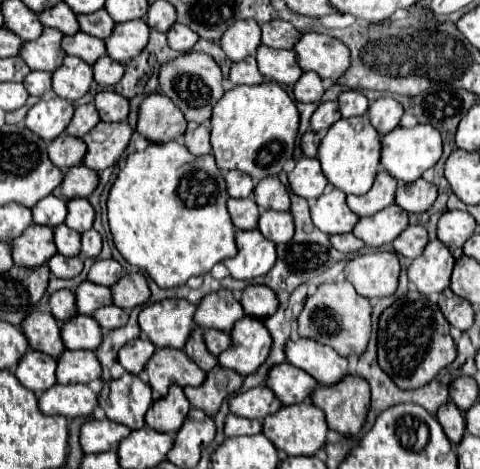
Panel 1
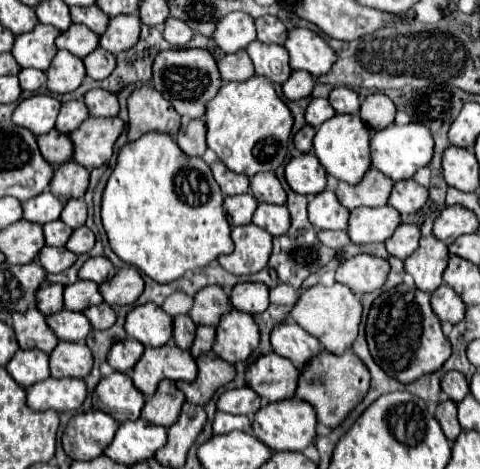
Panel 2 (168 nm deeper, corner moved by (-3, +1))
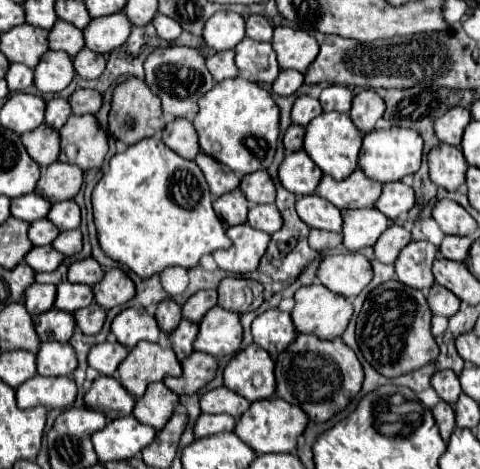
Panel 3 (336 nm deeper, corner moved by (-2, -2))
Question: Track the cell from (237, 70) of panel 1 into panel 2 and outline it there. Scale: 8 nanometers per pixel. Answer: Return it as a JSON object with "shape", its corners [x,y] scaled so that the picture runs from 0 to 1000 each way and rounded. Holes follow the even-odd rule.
{"shape":[[[510,107],[473,115],[465,128],[456,128],[456,154],[473,175],[515,175],[523,162],[531,162],[531,145]]]}

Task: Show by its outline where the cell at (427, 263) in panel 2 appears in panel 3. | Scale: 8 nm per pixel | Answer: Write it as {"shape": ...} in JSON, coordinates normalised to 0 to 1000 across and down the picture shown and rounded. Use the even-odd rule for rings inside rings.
{"shape":[[[854,514],[821,557],[833,603],[875,620],[892,620],[904,608],[900,561],[913,548],[913,527],[896,514]]]}

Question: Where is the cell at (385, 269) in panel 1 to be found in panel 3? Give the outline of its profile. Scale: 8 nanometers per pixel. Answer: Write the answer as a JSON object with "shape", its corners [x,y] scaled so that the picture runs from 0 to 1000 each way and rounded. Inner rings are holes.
{"shape":[[[754,539],[675,548],[658,578],[675,612],[721,638],[738,638],[775,599],[775,586],[771,557]]]}

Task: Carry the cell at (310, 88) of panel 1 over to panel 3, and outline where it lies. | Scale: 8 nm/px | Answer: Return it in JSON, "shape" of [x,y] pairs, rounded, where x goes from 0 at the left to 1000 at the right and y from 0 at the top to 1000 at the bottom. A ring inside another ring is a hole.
{"shape":[[[588,147],[567,177],[567,194],[575,203],[613,203],[629,177],[633,177],[633,160],[625,151]]]}

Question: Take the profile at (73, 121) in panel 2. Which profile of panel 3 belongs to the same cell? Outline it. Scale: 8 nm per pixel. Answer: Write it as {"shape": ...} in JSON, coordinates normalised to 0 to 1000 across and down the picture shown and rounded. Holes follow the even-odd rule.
{"shape":[[[138,211],[96,215],[96,254],[92,254],[96,267],[104,267],[113,275],[125,275],[146,245],[150,245],[150,232],[146,232],[146,220]]]}

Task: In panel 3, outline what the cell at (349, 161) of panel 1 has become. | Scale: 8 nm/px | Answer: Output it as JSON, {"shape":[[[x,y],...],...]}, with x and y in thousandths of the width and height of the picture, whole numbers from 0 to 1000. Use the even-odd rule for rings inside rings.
{"shape":[[[667,241],[638,267],[633,288],[633,322],[646,339],[696,382],[717,382],[746,356],[746,326],[750,326],[750,284],[738,271],[725,241]]]}

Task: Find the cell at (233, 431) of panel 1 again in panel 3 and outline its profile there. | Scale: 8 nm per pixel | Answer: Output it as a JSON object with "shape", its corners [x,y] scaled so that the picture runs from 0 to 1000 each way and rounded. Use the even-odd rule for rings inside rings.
{"shape":[[[417,885],[404,906],[408,932],[433,932],[463,919],[488,919],[492,893],[483,885]]]}

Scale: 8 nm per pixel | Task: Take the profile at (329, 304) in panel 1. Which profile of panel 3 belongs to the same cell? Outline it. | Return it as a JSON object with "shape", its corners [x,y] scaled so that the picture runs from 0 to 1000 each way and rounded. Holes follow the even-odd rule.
{"shape":[[[638,608],[613,625],[608,684],[621,710],[650,710],[667,723],[700,723],[717,710],[729,676],[733,646],[683,620],[675,608]]]}

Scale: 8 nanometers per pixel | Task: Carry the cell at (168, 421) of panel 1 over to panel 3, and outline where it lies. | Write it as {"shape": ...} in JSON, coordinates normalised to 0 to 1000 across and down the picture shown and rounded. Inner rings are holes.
{"shape":[[[313,817],[304,838],[283,851],[275,885],[300,902],[333,919],[371,864],[371,842],[354,834],[342,817]]]}

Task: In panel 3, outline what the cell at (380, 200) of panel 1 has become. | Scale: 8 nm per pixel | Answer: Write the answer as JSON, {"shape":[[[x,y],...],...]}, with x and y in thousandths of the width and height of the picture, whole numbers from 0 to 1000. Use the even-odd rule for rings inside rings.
{"shape":[[[738,360],[733,373],[725,373],[713,386],[700,386],[688,373],[675,373],[667,382],[667,394],[658,399],[658,412],[671,424],[688,429],[708,450],[754,446],[754,441],[779,441],[783,424],[796,412],[796,390],[775,386],[750,360]]]}

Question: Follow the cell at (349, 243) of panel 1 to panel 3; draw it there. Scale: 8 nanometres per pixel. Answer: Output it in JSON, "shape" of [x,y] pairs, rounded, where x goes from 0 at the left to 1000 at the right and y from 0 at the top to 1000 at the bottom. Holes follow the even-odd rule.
{"shape":[[[646,488],[642,518],[646,518],[646,527],[654,527],[658,535],[700,531],[700,527],[713,518],[713,501],[708,501],[708,497],[692,497],[692,493],[671,493],[671,488]]]}

